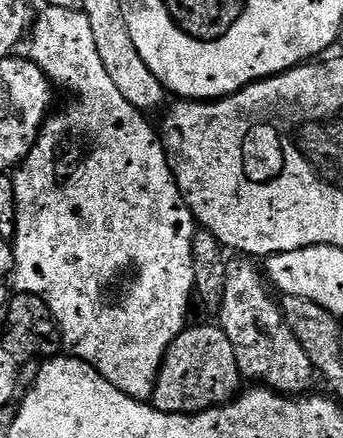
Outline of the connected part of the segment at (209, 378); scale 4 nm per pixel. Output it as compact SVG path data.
M218 325L212 327L185 326L172 344L166 349L164 360L160 363L160 372L156 374L156 384L152 389L151 406L157 411L165 411L171 415L195 415L198 411L206 411L217 406L225 398L224 395L224 355L225 359L232 354L232 347Z

